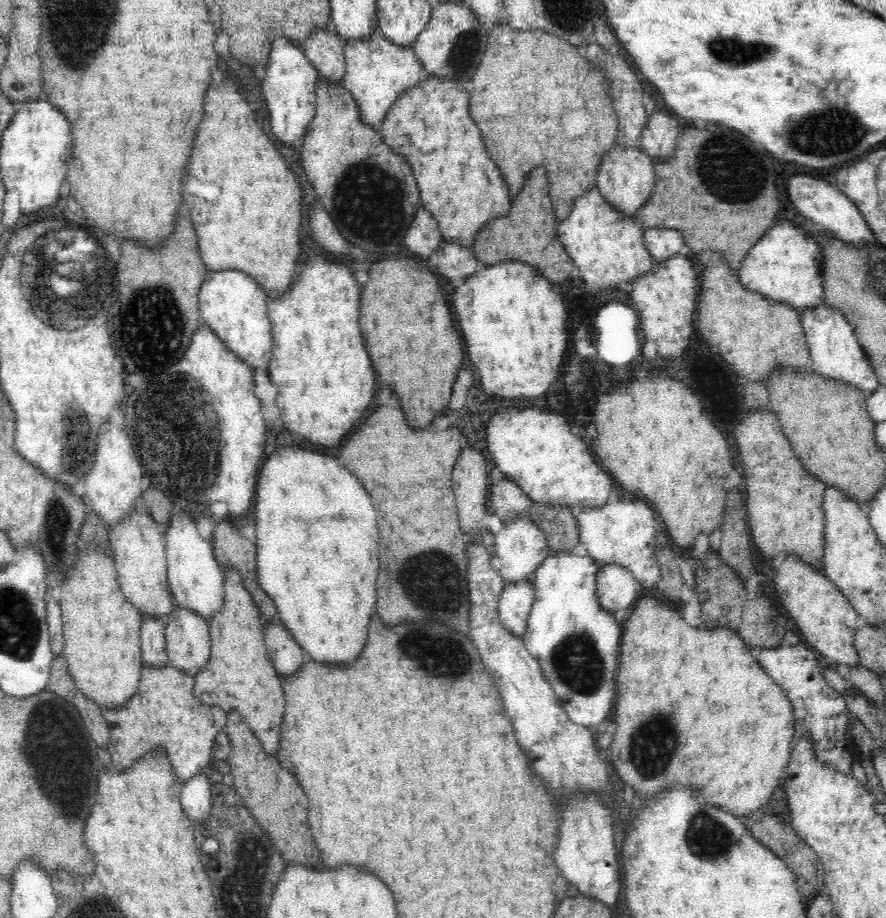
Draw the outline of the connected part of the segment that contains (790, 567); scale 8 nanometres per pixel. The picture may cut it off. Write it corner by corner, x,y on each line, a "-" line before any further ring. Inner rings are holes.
788,554
779,569
779,574
774,577
773,587
776,599
786,610
786,616
794,620
804,640
820,657
826,656
836,664
844,664
850,669
860,665
854,644
854,635
858,630
858,613
854,611
842,591
832,585
830,579
796,557
796,554

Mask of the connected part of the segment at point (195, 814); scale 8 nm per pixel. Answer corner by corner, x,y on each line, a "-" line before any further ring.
196,775
193,779
178,786
180,804
187,818
195,824
204,824
210,818
212,801
210,796
212,782
209,776

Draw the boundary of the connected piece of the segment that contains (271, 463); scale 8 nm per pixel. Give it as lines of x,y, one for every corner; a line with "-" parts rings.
280,448
276,450
266,464
262,466
258,486
255,488
256,514
255,534
257,536
257,579
262,590
276,605
278,622
300,644
300,648
312,658
320,658
320,662
352,662
356,654
360,654
360,646
364,646
364,638
368,638
368,614
377,608
377,578
378,578
378,530
376,530
376,510
370,504
368,492
364,492
362,484
344,468
340,468
332,456
318,454
314,450
304,448

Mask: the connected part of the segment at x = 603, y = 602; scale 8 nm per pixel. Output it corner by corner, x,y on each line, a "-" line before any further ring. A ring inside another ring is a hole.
618,565
599,567
595,585
596,601
612,615
618,611
630,611
641,589
632,573

